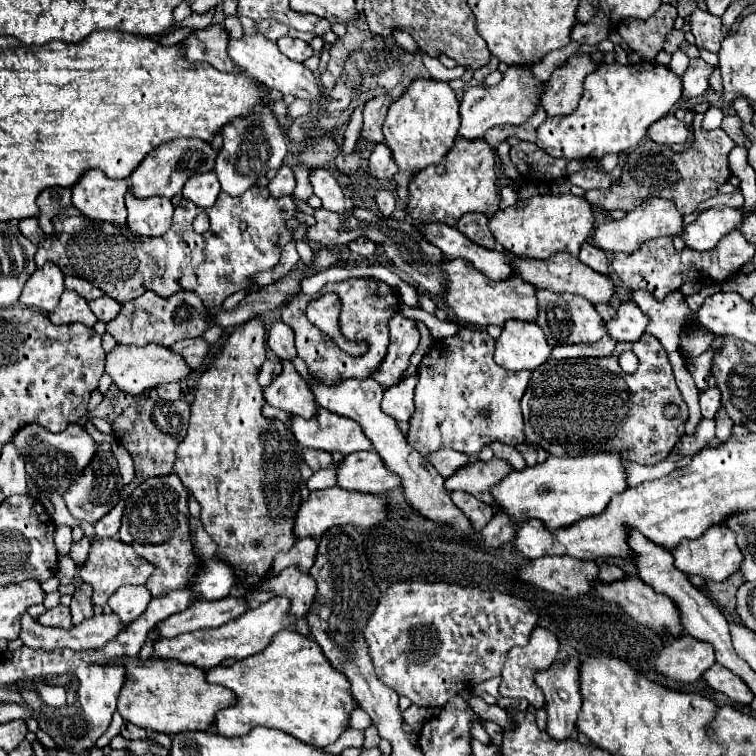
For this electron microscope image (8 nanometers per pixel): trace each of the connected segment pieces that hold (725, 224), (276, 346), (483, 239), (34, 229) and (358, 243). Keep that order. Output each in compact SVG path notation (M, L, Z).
M713 207L699 213L699 217L691 225L685 225L679 237L687 247L695 251L709 251L725 233L739 227L741 221L741 209Z
M275 321L269 329L269 339L267 339L269 349L279 357L279 359L293 359L295 353L295 333L293 329L283 323L283 321Z
M467 213L459 219L457 229L467 235L473 243L487 247L487 249L495 249L495 237L491 235L489 227L487 227L487 215L483 213Z
M29 217L29 219L23 219L21 223L19 223L19 229L21 229L21 233L31 241L31 243L39 243L39 241L43 241L43 237L45 237L45 233L39 229L39 223L35 221L35 217Z
M359 237L359 239L351 241L347 247L349 247L351 253L361 255L361 257L365 257L365 259L373 255L373 241L369 241L369 239L365 239L365 237Z

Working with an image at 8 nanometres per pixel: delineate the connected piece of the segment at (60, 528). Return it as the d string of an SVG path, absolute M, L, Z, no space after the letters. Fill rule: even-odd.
M57 525L54 533L54 542L57 547L59 555L68 555L71 544L73 544L72 539L72 529L65 525Z

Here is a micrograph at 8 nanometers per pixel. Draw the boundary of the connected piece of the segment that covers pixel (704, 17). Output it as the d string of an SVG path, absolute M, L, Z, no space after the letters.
M695 9L693 15L689 17L691 33L695 35L695 45L699 49L707 49L711 53L719 53L721 41L725 39L721 31L721 19L711 15L705 9Z

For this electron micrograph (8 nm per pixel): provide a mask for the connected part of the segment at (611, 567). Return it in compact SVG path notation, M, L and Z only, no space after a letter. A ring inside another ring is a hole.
M601 563L599 565L599 579L603 583L615 583L615 579L619 581L619 577L625 577L625 573L615 563Z

